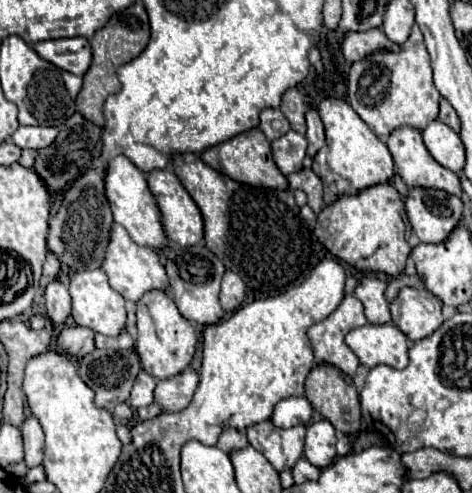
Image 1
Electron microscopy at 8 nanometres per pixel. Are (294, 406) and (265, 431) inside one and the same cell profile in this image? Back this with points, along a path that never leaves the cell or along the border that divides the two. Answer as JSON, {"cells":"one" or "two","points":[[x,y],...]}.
{"cells":"two","points":[[270,420],[273,422],[273,425],[275,425],[275,427],[285,429],[296,427],[300,424],[306,424]]}

